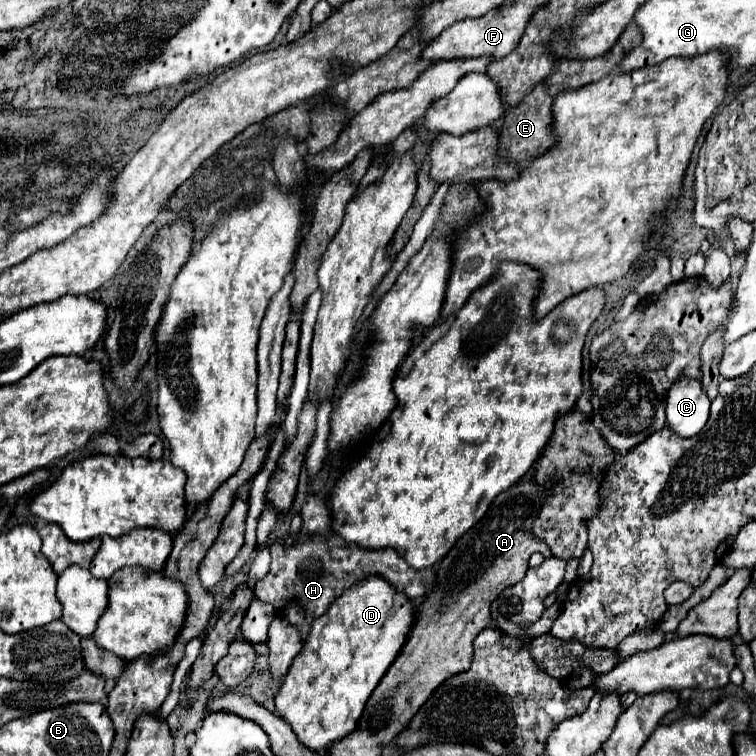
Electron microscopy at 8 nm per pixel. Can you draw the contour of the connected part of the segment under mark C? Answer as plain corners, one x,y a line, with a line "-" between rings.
682,377
666,393
668,427
680,437
694,437
708,421
710,399
698,379

